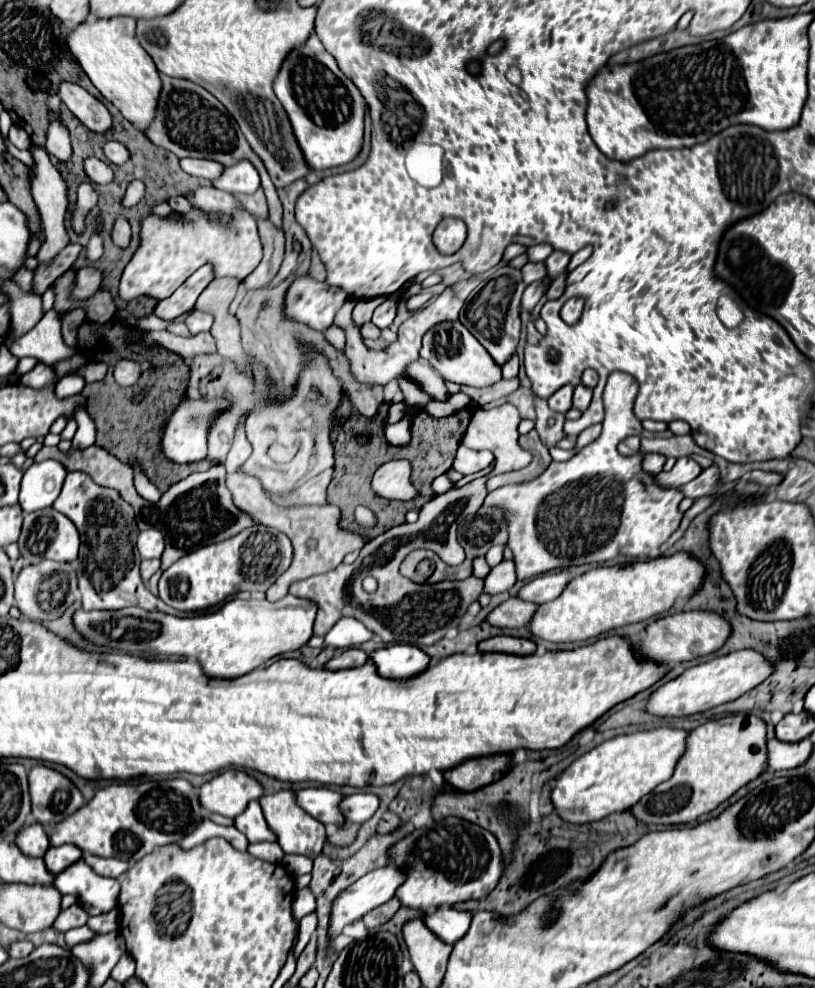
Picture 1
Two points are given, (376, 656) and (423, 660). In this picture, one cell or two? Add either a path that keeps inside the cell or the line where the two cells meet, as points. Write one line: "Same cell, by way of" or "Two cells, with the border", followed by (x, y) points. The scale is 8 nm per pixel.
Same cell, by way of (399, 666)

